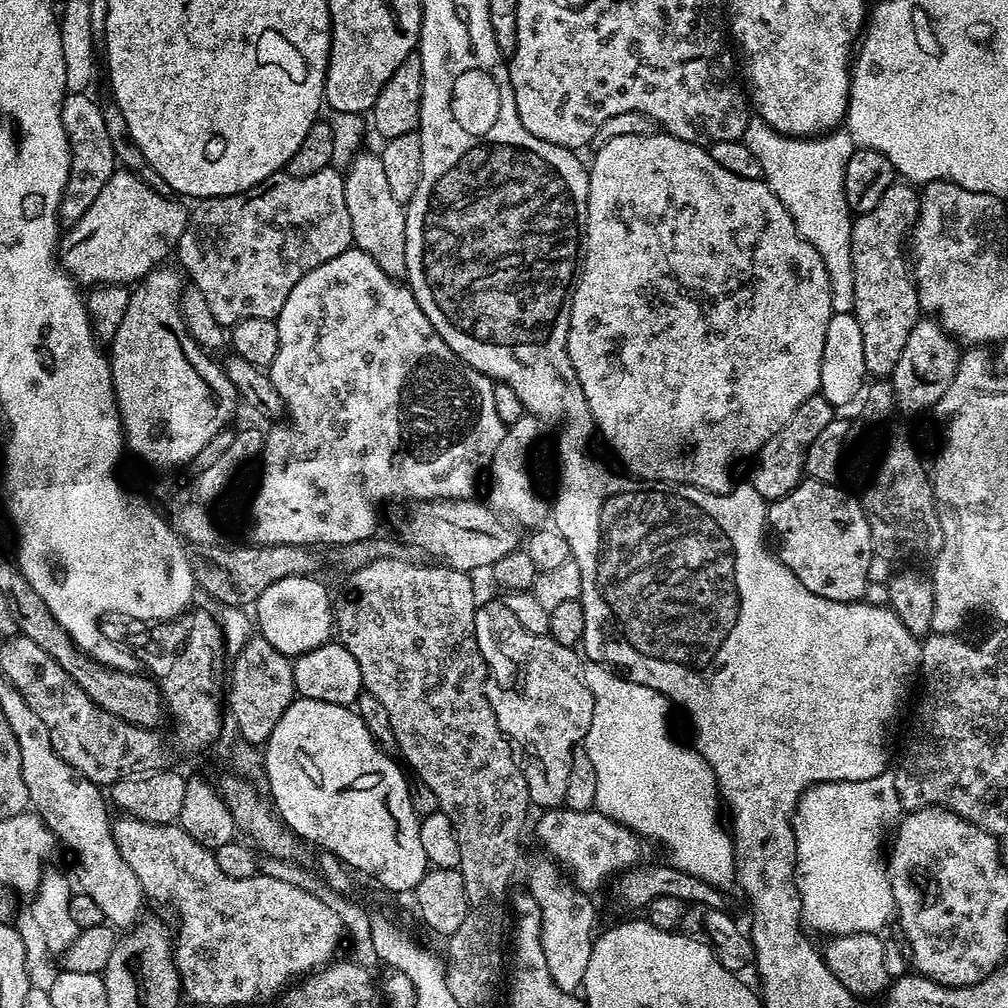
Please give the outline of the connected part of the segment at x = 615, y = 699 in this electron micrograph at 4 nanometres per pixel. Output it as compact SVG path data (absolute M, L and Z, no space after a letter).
M591 662L585 663L582 668L582 675L588 684L589 690L596 697L594 702L594 718L590 722L590 730L584 736L582 750L592 760L594 772L598 778L598 794L596 795L596 808L604 816L610 816L613 820L618 820L625 824L631 832L635 832L641 838L649 836L652 840L657 840L662 847L668 851L667 859L671 861L675 867L680 868L684 872L694 874L698 878L708 880L716 888L727 889L728 883L731 885L736 879L736 851L732 845L732 837L729 829L720 821L720 816L716 813L716 800L718 804L718 787L716 784L716 775L712 772L704 757L699 752L691 747L683 748L678 741L672 737L672 732L668 729L668 708L670 709L670 701L668 697L663 696L658 690L650 690L650 686L642 686L638 682L629 680L623 674L617 674L611 667L594 664Z

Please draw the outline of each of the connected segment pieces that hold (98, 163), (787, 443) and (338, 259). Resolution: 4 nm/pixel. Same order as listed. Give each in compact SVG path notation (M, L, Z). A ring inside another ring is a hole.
M75 92L64 97L62 108L62 120L68 131L68 140L72 144L72 173L64 191L64 200L60 204L61 221L68 226L78 223L82 214L90 210L94 198L102 194L106 182L118 168L110 130L106 130L102 104L91 100L84 92Z
M819 394L811 396L809 400L802 402L794 418L790 418L790 422L786 422L786 426L782 426L778 434L771 436L760 447L751 465L753 468L750 483L754 490L758 490L758 494L762 494L766 502L780 500L786 494L793 492L805 479L806 465L809 463L813 444L827 424L834 419L832 411L834 411L834 405L827 397Z
M351 247L342 254L322 262L310 274L306 274L294 286L286 306L282 306L276 325L280 330L282 343L280 352L274 362L267 369L278 394L284 399L286 416L283 422L275 427L282 432L284 444L294 452L296 458L308 460L306 470L310 476L318 480L322 490L322 500L328 504L328 520L322 516L322 546L347 546L358 543L360 540L370 540L377 535L376 519L380 516L380 504L387 500L410 500L421 502L423 500L462 500L473 495L476 488L476 475L480 467L491 465L492 456L502 446L506 431L506 422L498 414L496 401L496 384L492 377L470 366L461 356L448 345L447 339L432 325L430 317L424 313L422 305L416 301L416 296L402 284L397 277L391 276L370 254L358 247Z

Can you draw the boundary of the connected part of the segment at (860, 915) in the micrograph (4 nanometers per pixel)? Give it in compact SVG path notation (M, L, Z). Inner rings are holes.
M885 770L874 778L866 778L866 782L839 780L814 784L802 794L796 807L798 818L792 821L796 835L796 885L802 898L803 923L813 933L825 932L828 938L851 932L879 933L880 928L887 926L888 919L893 919L894 890L888 881L885 857L880 857L880 843L884 840L884 827L891 825L902 812L895 777L895 771ZM868 790L876 792L876 804L868 804Z

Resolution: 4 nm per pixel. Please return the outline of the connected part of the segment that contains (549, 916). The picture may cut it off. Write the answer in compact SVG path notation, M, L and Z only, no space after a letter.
M544 859L529 870L526 888L542 910L540 941L542 950L546 950L546 960L554 982L563 992L575 993L583 985L586 965L590 963L592 942L597 931L596 908L589 893L580 891L565 879L561 869L551 859Z

